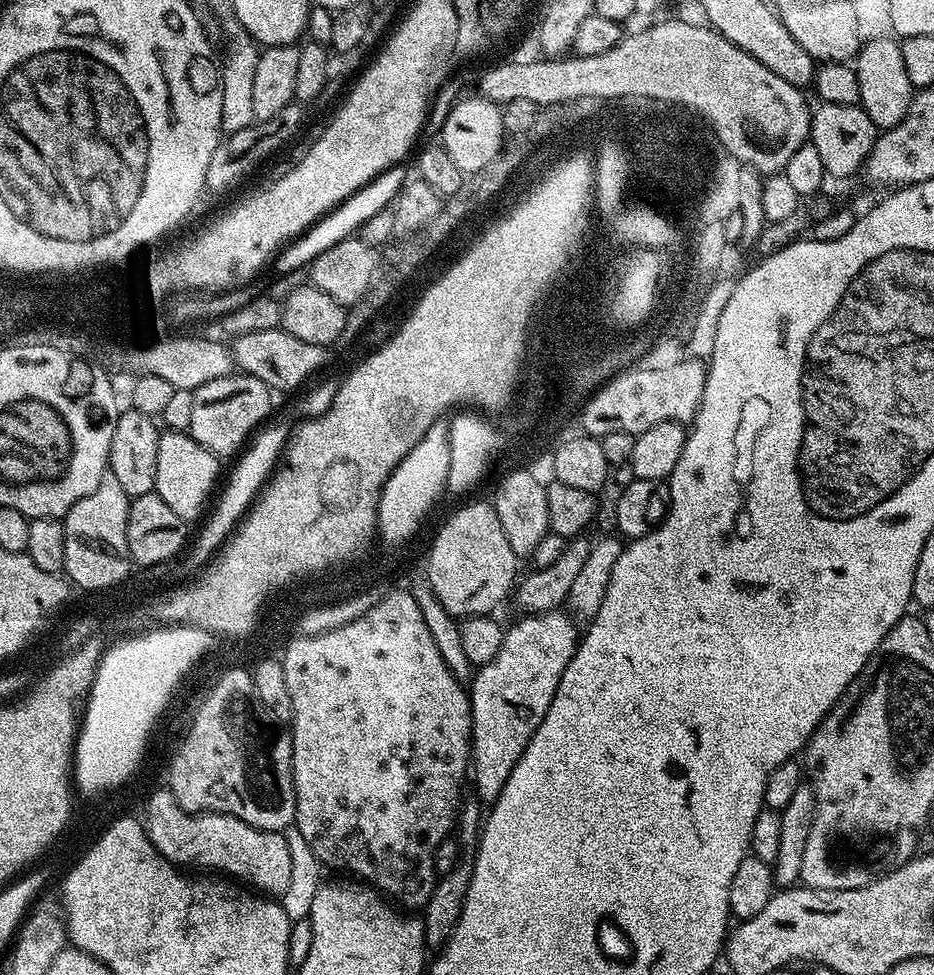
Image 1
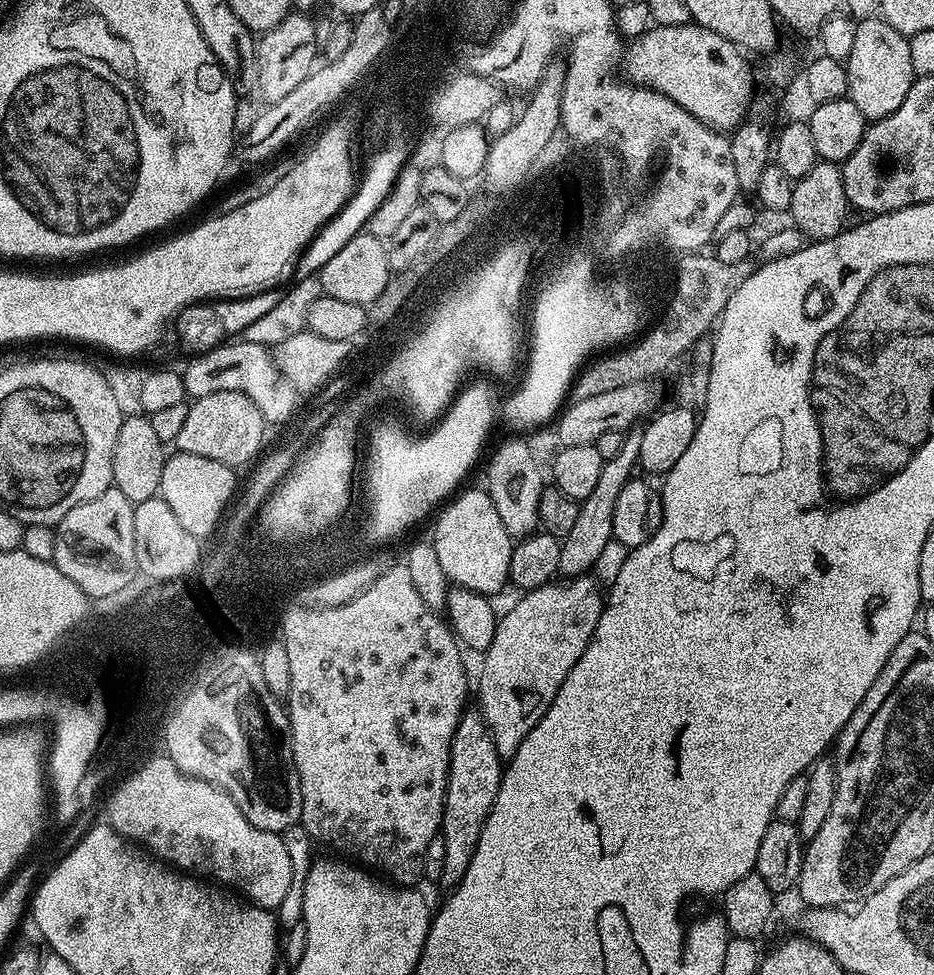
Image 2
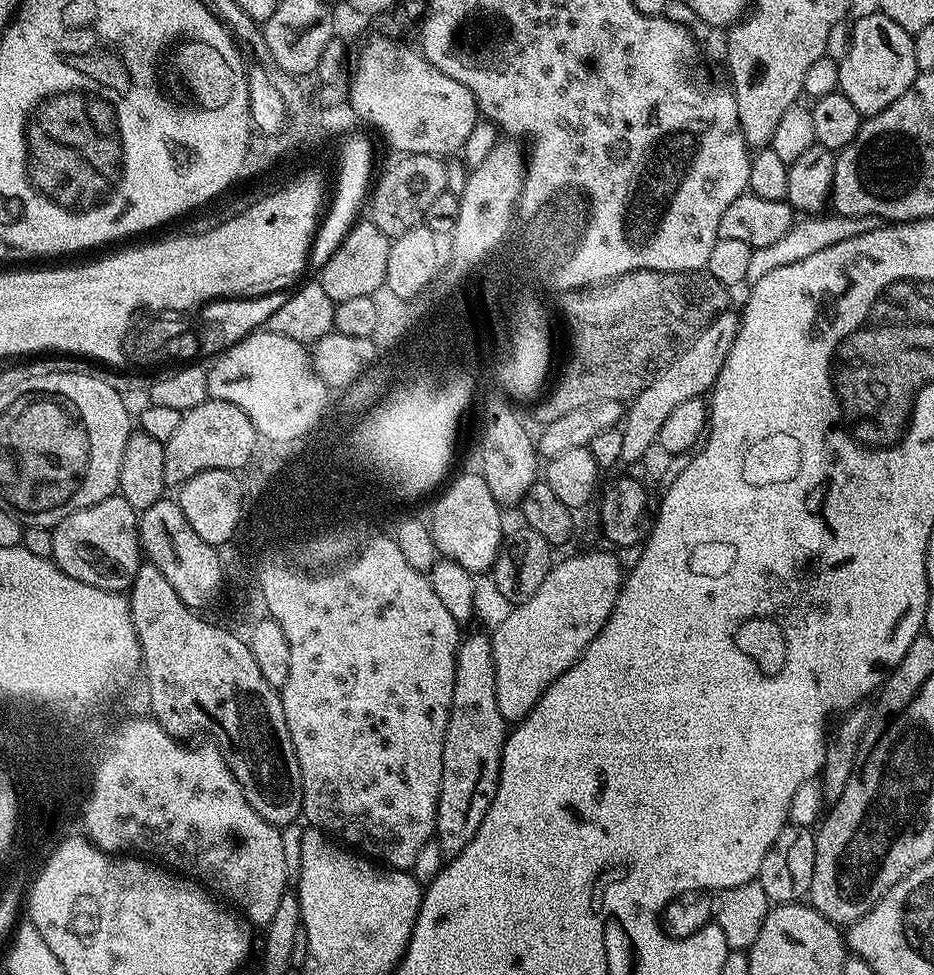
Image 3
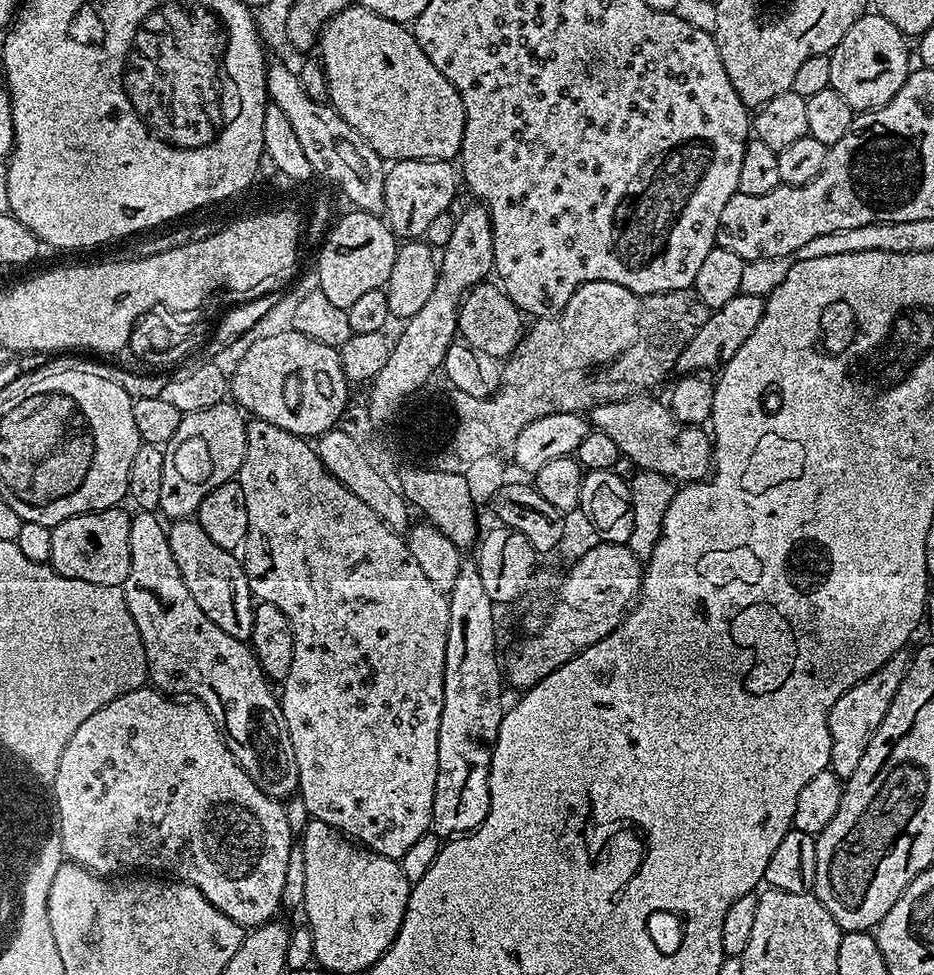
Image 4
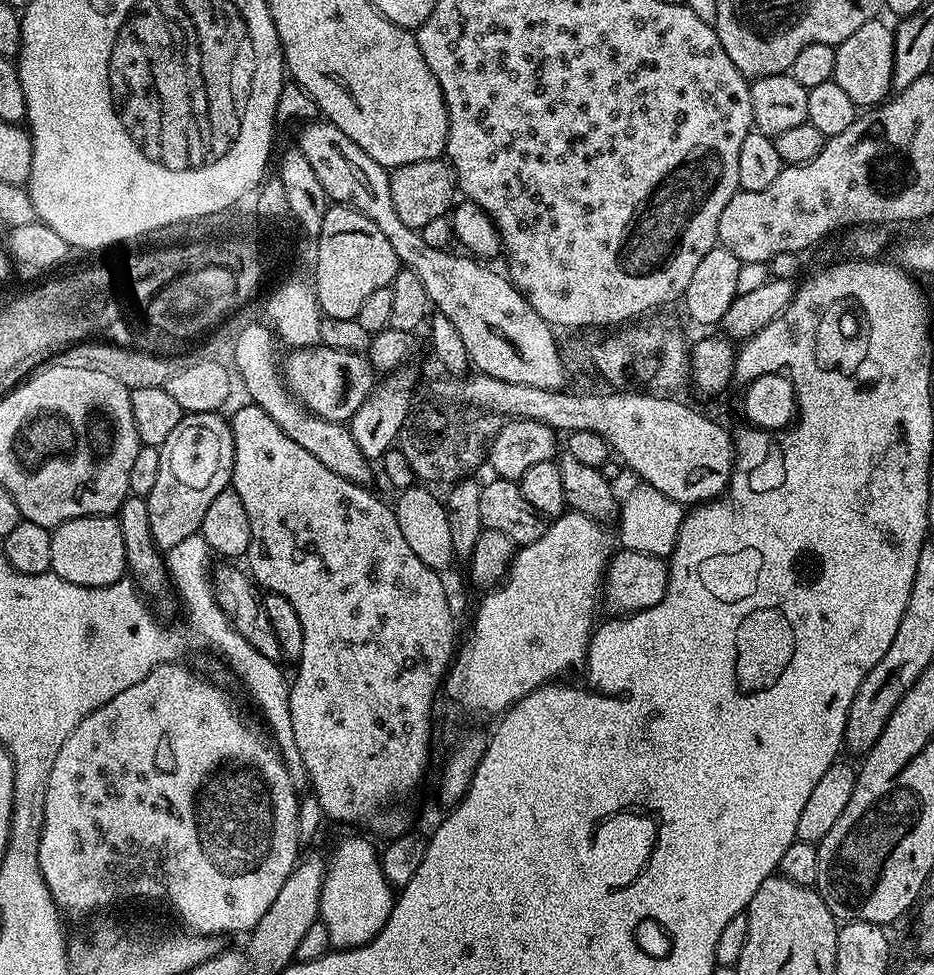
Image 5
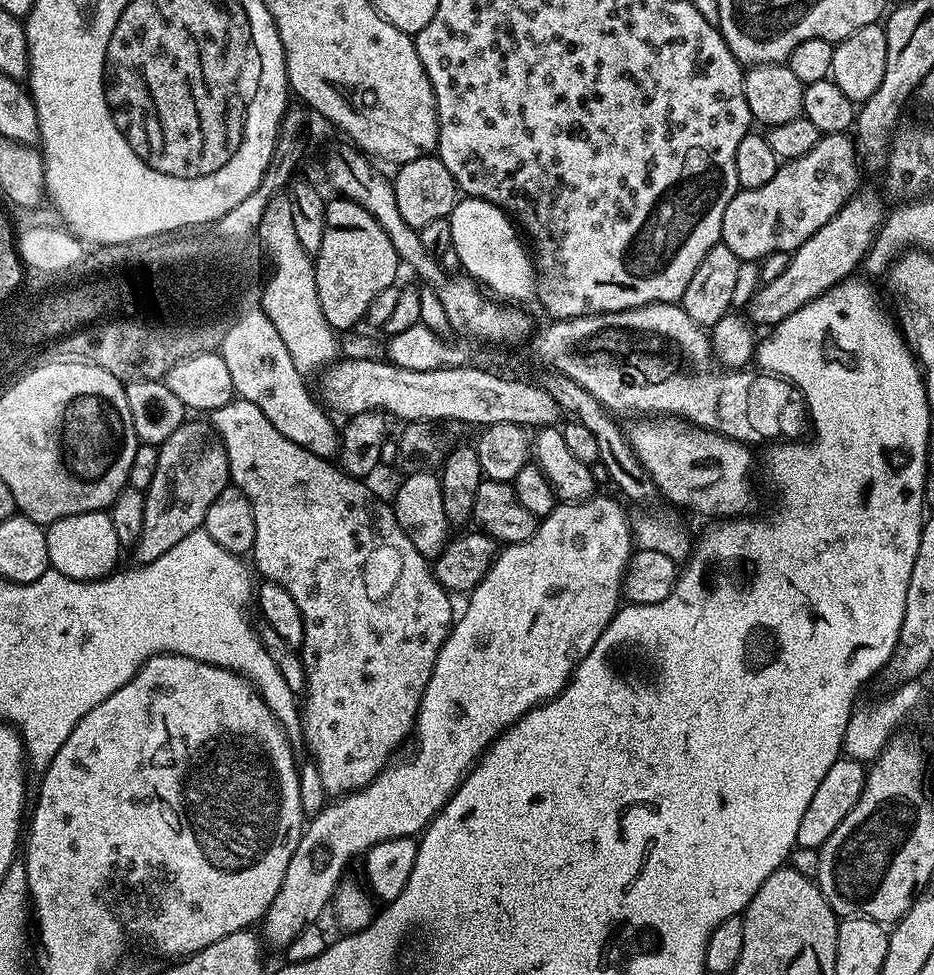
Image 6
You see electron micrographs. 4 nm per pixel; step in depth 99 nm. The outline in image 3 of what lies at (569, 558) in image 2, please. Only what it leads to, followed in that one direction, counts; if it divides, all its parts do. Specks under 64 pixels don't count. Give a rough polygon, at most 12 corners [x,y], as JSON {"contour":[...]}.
{"contour":[[740,312],[718,313],[633,397],[620,464],[657,447],[681,402],[716,387]]}

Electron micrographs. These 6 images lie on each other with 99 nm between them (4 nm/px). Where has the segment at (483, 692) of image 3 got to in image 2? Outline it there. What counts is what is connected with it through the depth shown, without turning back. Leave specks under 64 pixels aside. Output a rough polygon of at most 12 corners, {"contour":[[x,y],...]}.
{"contour":[[479,711],[452,739],[442,880],[460,883],[500,789]]}

